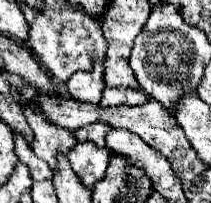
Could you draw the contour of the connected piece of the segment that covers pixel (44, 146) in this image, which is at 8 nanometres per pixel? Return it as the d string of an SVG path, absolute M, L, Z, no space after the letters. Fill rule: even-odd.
M23 107L23 115L33 129L33 151L39 159L45 159L51 169L57 165L57 155L59 153L69 153L69 149L77 143L75 141L75 131L65 129L65 127L55 127L55 123L47 123L43 115L37 111L31 111L31 107Z

